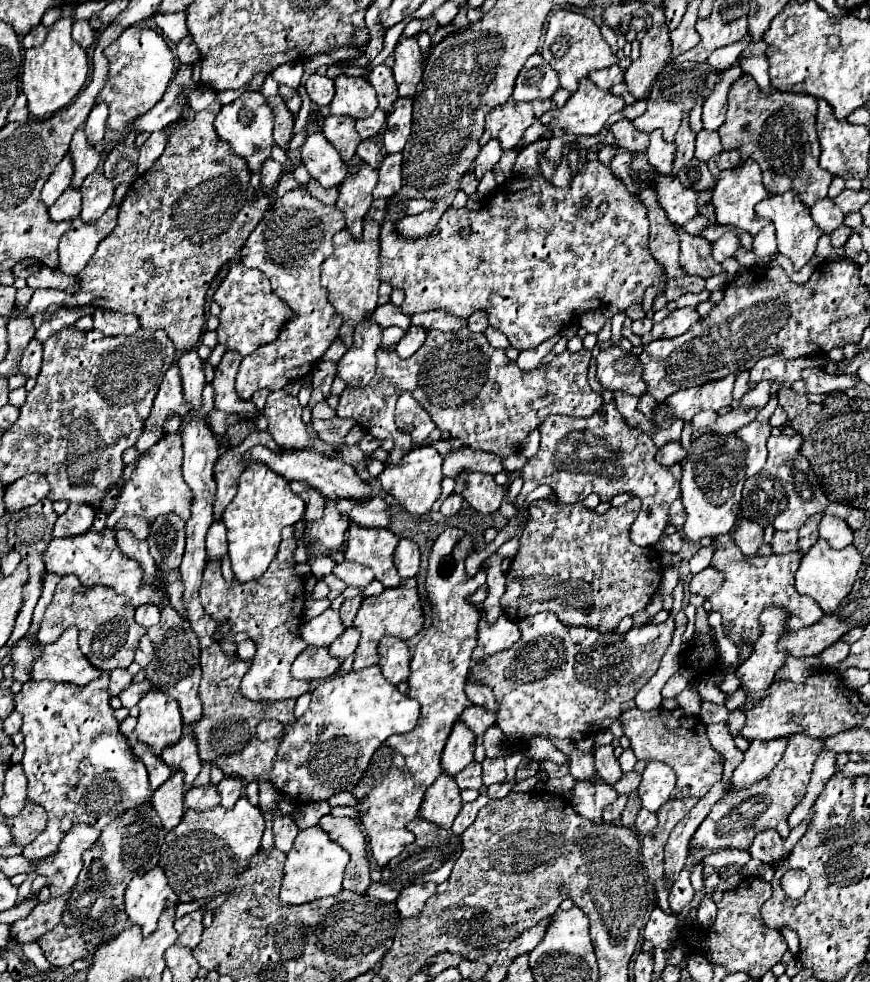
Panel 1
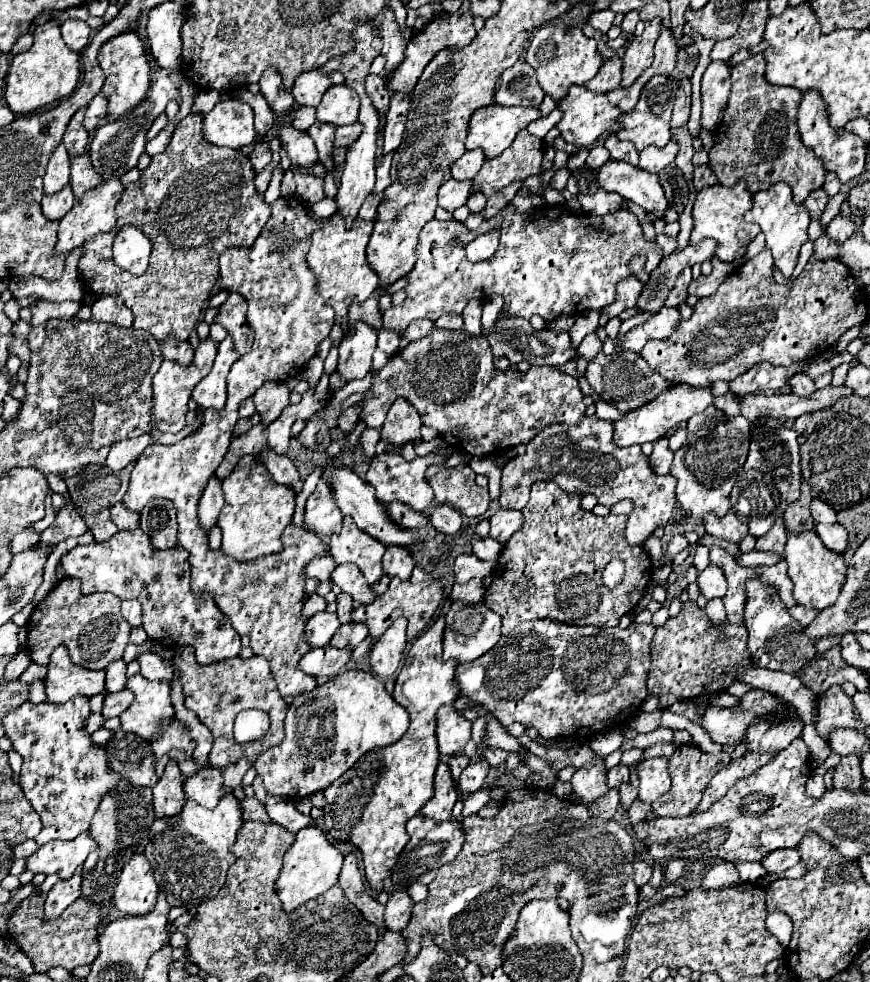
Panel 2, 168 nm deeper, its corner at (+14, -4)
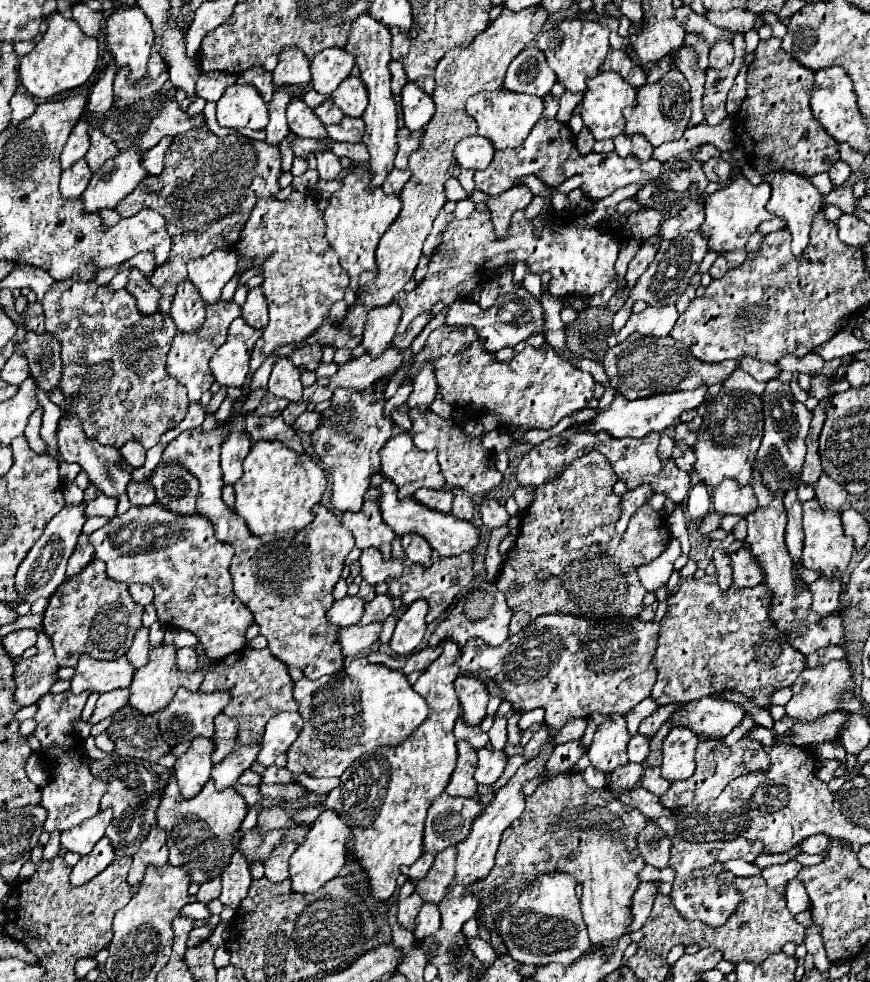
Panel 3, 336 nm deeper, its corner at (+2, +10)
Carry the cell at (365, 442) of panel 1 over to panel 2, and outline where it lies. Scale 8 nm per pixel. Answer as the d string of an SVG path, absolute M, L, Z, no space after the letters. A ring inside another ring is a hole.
M399 398L387 412L385 424L381 428L381 440L387 440L393 446L417 442L421 438L419 428L421 428L419 412L405 398Z

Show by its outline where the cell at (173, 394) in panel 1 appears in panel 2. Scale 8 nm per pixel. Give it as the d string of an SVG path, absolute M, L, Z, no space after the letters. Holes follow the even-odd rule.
M207 338L201 340L199 346L195 348L195 356L193 362L189 366L183 366L179 362L171 362L171 360L163 360L159 372L153 376L153 428L159 428L161 432L173 432L177 434L183 426L185 426L185 414L189 412L187 402L191 396L191 390L195 388L195 384L205 378L209 374L209 368L213 366L215 360L215 352L217 352L219 342Z

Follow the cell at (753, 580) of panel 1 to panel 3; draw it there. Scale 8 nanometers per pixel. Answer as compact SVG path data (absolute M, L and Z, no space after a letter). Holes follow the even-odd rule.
M819 578L815 582L809 584L809 592L813 596L813 610L821 616L837 612L839 610L839 594L841 594L843 586L841 580L827 580L827 578Z

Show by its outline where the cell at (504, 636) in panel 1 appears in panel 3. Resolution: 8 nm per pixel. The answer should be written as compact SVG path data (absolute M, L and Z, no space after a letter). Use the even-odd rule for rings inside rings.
M485 580L483 582L473 582L467 590L463 590L457 596L457 602L455 602L451 614L431 634L429 646L437 646L445 638L451 638L459 646L463 646L469 638L481 638L487 646L499 646L509 636L511 614L513 612L507 610L507 602L505 602L503 592L499 592L493 582L485 582Z

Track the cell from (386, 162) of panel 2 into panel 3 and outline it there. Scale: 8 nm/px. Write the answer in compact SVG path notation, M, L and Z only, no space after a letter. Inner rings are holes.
M401 128L397 132L397 144L399 144L399 150L397 150L397 158L395 158L395 168L397 170L405 170L407 168L407 158L409 154L413 152L413 148L419 148L419 138L421 138L423 130L417 130L417 132L409 132L407 128Z

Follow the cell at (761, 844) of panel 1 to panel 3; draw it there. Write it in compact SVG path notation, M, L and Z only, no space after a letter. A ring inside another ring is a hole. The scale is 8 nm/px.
M813 836L813 838L805 838L805 842L801 842L799 844L799 848L801 848L801 852L805 852L805 854L821 854L825 848L827 848L827 844L829 844L829 836Z

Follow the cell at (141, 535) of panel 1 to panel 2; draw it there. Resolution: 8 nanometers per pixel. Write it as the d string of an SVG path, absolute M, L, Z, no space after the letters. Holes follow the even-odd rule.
M115 504L111 508L111 520L115 522L115 526L119 530L131 530L139 526L139 512L133 512L129 508L125 508L125 504Z

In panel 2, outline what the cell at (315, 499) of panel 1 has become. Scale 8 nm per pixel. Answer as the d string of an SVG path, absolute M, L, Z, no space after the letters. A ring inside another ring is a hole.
M265 446L263 452L261 452L261 460L263 460L263 464L267 466L267 470L271 472L273 480L277 480L279 484L289 484L295 492L301 492L303 482L301 482L301 478L299 478L297 468L295 468L293 462L289 460L289 456L275 454L269 446Z

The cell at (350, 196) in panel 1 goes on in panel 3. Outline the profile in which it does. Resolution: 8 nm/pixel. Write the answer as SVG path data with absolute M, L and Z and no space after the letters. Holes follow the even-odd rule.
M365 12L361 18L357 18L353 22L345 50L355 56L355 62L361 70L361 78L369 92L369 104L363 114L363 122L367 126L365 134L363 134L363 144L369 150L369 162L367 162L369 172L371 172L369 190L373 190L373 188L379 188L385 182L389 170L393 170L393 158L397 152L397 130L399 130L397 128L397 108L395 108L395 100L393 100L393 94L389 88L391 74L387 68L387 64L391 62L391 32L387 26L377 22L369 12Z

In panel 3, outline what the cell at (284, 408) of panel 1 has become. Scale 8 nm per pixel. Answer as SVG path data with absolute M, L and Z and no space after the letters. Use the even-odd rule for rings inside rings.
M279 356L275 366L273 366L267 390L277 398L297 402L301 398L301 392L303 392L299 376L301 376L299 368L293 366L293 362L289 362L285 356Z

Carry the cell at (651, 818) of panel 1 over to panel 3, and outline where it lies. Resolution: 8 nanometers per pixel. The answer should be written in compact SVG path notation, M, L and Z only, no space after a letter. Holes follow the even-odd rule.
M645 768L645 776L643 776L643 780L641 780L641 786L643 786L645 790L657 794L657 796L663 796L663 792L665 792L667 786L669 786L669 782L661 776L659 768Z

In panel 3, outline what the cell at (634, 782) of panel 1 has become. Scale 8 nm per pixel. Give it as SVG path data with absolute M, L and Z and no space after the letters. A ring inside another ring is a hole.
M641 734L631 736L629 746L627 746L627 754L629 754L629 762L639 762L643 764L647 754L649 754L649 740Z

